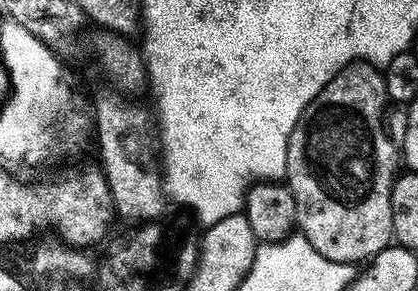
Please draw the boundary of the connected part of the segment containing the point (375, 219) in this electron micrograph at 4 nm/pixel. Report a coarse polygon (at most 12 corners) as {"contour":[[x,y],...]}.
{"contour":[[349,64],[299,115],[285,183],[324,258],[392,244],[382,72]]}

